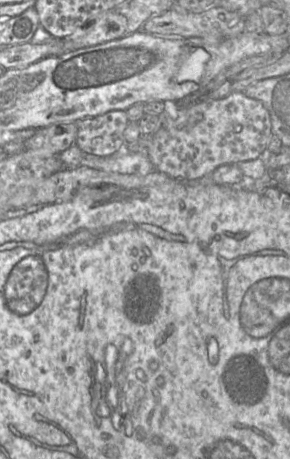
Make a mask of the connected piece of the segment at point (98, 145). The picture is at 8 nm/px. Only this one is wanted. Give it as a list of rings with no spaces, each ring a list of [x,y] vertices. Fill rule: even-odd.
[[[114,110],[79,120],[75,145],[84,155],[111,156],[126,147],[124,131],[128,125],[126,111]]]

